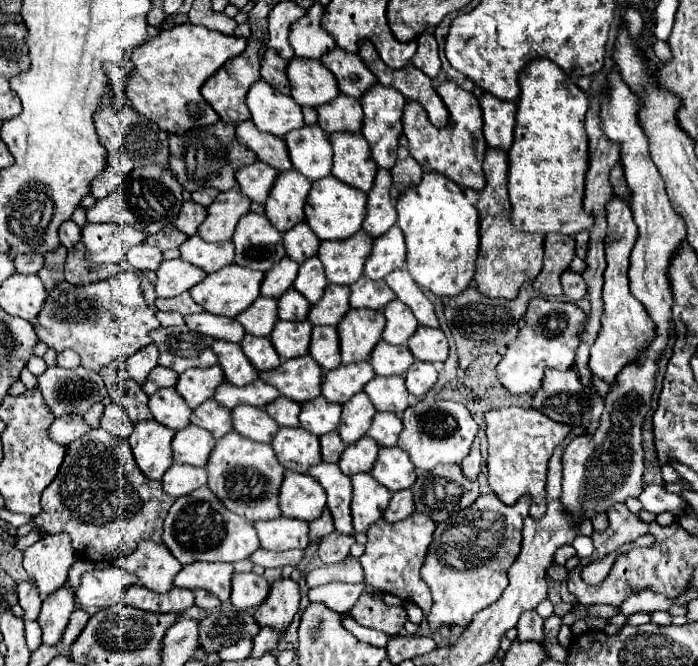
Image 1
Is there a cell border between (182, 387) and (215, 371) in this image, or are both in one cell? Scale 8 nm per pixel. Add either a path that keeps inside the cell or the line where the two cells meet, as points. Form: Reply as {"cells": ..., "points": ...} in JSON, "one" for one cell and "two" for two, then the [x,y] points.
{"cells":"one","points":[[191,386]]}

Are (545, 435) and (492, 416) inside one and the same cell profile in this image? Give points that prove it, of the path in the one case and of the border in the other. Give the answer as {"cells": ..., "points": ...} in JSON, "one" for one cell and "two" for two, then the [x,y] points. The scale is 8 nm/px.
{"cells":"one","points":[[519,423]]}

